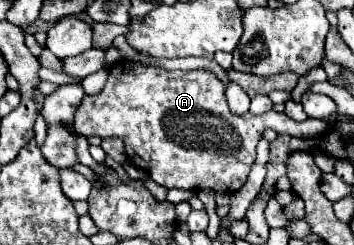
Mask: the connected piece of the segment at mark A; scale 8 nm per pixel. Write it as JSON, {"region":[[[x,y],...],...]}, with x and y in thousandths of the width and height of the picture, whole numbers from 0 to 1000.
{"region":[[[364,245],[308,278],[308,318],[280,384],[234,392],[212,457],[212,539],[234,555],[342,563],[370,669],[410,694],[466,767],[669,784],[720,661],[720,604],[754,522],[782,547],[895,563],[929,531],[918,490],[839,498],[805,457],[760,449],[737,473],[664,473],[641,449],[636,343],[590,286],[460,286]]]}

